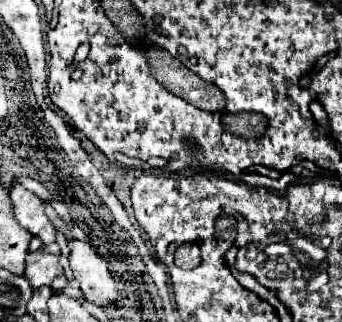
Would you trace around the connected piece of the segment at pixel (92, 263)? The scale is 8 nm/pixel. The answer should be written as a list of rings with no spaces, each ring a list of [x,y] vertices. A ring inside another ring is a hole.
[[[72,239],[68,241],[68,247],[70,267],[84,297],[96,305],[114,303],[118,299],[118,289],[110,275],[108,263],[96,253],[90,243]]]

